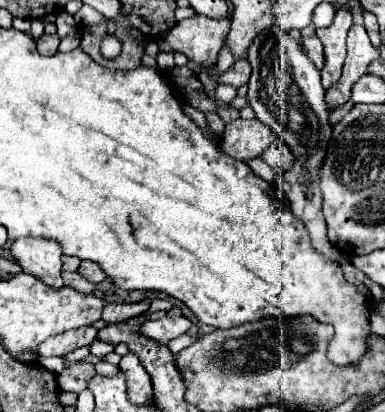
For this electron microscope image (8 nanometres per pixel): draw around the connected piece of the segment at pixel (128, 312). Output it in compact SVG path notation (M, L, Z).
M143 299L139 303L107 303L103 307L101 319L105 323L121 323L121 321L129 321L133 317L141 317L147 313L151 301Z

